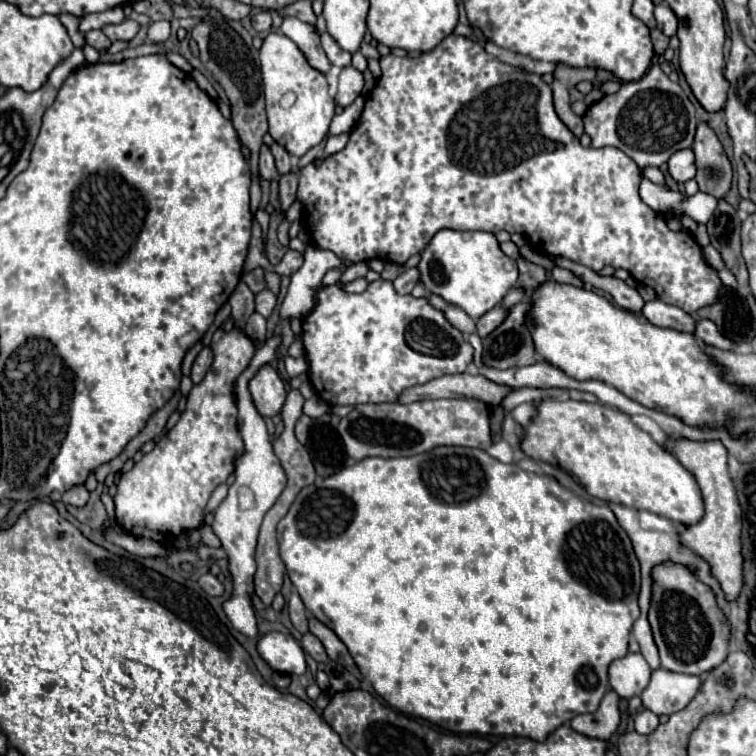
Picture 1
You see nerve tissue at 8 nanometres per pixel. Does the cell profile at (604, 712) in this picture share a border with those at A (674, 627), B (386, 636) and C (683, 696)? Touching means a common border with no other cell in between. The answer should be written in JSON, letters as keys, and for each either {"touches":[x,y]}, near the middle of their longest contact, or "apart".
{"A":"apart","B":{"touches":[593,709]},"C":"apart"}

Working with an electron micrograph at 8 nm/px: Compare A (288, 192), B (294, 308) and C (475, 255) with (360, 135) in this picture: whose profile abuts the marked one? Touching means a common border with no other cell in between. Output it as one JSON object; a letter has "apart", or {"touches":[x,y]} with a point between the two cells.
{"A":{"touches":[297,185]},"B":{"touches":[330,250]},"C":{"touches":[456,229]}}

